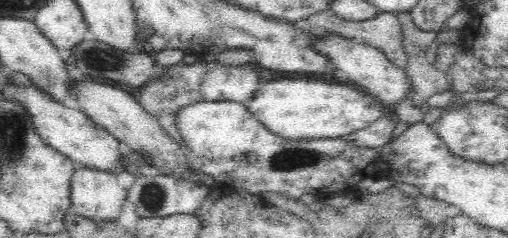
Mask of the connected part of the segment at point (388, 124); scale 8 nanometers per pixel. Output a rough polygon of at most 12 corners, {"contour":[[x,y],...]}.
{"contour":[[387,113],[346,136],[358,149],[377,149],[392,141],[395,120]]}

